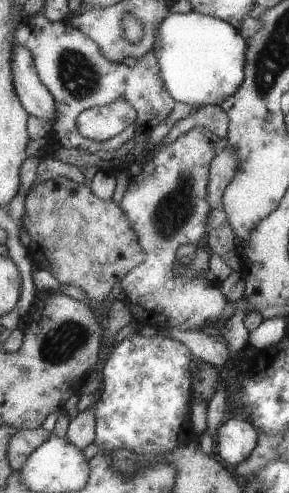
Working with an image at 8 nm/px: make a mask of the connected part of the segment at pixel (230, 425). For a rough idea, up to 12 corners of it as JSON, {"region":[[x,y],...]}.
{"region":[[239,416],[222,422],[217,456],[229,466],[247,459],[256,429]]}

